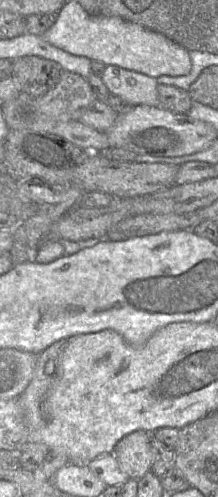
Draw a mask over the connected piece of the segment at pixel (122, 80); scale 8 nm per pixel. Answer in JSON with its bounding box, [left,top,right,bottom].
[100,65,159,107]

